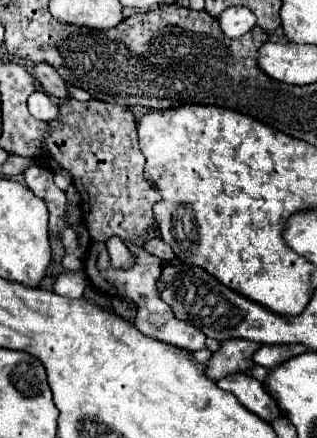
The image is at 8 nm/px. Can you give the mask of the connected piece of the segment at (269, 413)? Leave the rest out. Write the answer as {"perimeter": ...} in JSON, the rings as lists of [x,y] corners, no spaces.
{"perimeter":[[[231,374],[231,376],[221,378],[217,382],[217,386],[233,392],[247,410],[255,412],[257,416],[261,416],[267,422],[273,422],[281,414],[275,400],[271,400],[271,396],[267,396],[267,390],[263,388],[263,384],[253,376]]]}

